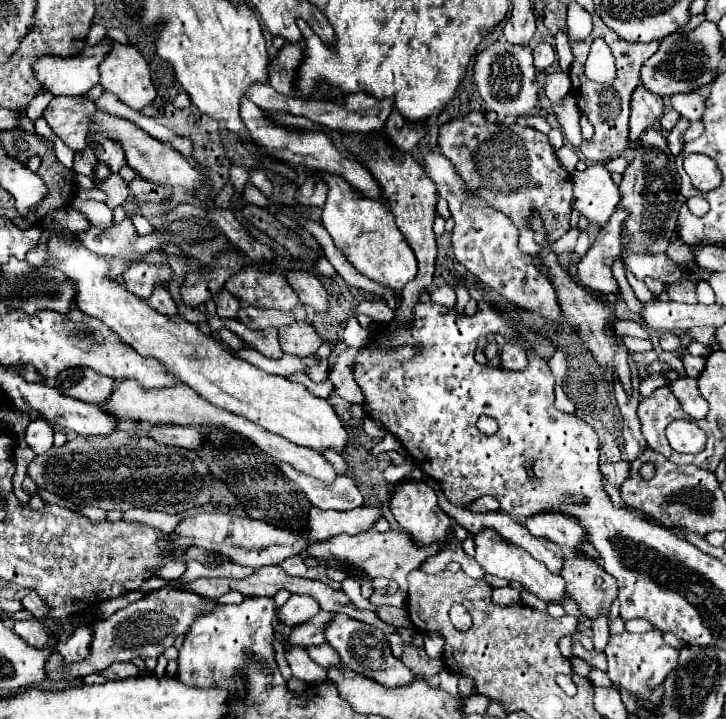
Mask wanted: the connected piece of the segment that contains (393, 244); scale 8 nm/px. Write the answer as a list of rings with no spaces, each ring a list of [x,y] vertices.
[[[322,174],[328,184],[328,198],[322,212],[322,224],[332,236],[334,244],[346,260],[366,278],[390,286],[392,290],[400,292],[402,286],[416,276],[416,256],[408,242],[404,240],[402,232],[394,222],[394,214],[384,208],[380,202],[364,198],[358,190],[350,188],[344,178]]]

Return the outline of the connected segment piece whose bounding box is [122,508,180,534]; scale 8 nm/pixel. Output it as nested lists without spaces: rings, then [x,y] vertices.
[[[126,510],[122,514],[122,522],[140,522],[140,524],[148,524],[154,526],[158,530],[162,530],[164,534],[168,534],[170,530],[174,530],[174,524],[180,522],[180,518],[164,514],[164,512],[154,512],[154,510]]]

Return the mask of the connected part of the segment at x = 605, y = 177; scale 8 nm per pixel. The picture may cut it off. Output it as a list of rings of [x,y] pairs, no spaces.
[[[602,164],[588,166],[584,172],[574,172],[574,208],[582,216],[590,218],[598,230],[606,228],[616,204],[620,200],[620,190],[612,182],[610,172]]]

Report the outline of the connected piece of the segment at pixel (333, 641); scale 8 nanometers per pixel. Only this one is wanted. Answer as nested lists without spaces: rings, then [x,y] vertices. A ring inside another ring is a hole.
[[[336,614],[334,620],[326,628],[326,642],[340,654],[340,660],[344,662],[344,666],[352,668],[354,672],[368,676],[368,678],[372,678],[380,684],[386,684],[386,686],[408,684],[410,680],[414,680],[414,674],[400,660],[396,660],[392,656],[388,640],[380,638],[378,630],[380,628],[366,624],[366,622],[360,622],[360,620],[354,620],[346,614]]]

